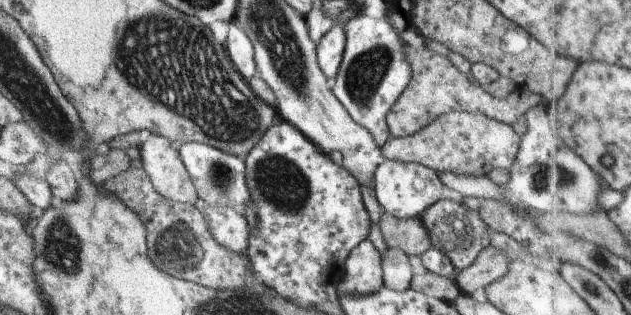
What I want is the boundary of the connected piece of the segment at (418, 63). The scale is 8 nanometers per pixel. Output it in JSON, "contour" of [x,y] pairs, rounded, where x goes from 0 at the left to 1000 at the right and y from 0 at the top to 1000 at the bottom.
{"contour":[[[639,133],[637,162],[642,190],[648,200],[650,244],[639,292],[629,308],[612,368],[618,432],[623,438],[658,425],[699,368],[699,359],[712,352],[756,359],[810,397],[819,387],[821,375],[834,371],[838,349],[857,333],[854,308],[846,292],[815,286],[799,314],[775,305],[759,270],[753,273],[743,260],[737,238],[724,225],[704,178],[696,178],[675,146],[669,159],[659,159]]]}

